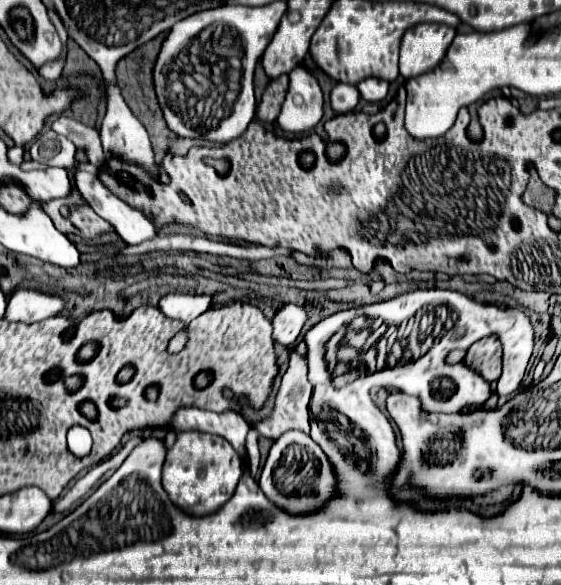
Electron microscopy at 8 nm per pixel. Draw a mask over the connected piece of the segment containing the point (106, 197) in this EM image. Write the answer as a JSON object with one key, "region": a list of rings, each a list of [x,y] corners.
{"region":[[[82,170],[76,172],[76,188],[86,198],[86,202],[92,206],[92,210],[100,218],[110,222],[114,232],[126,244],[140,244],[144,240],[158,236],[158,228],[152,216],[126,204],[116,197],[116,194],[112,194],[102,184],[98,174],[82,172]]]}

